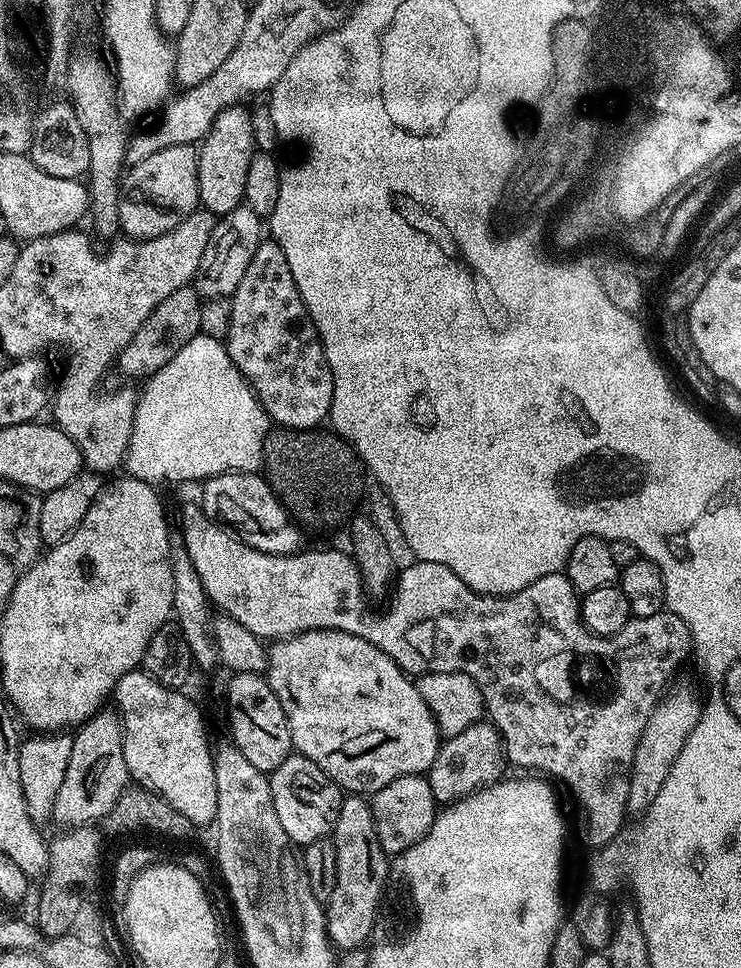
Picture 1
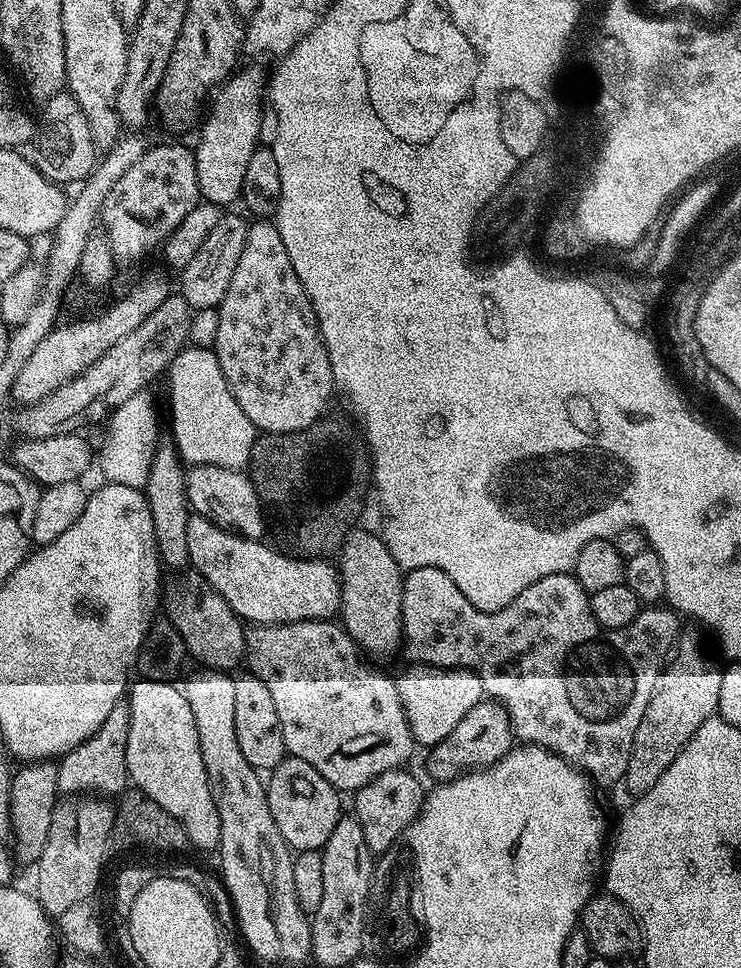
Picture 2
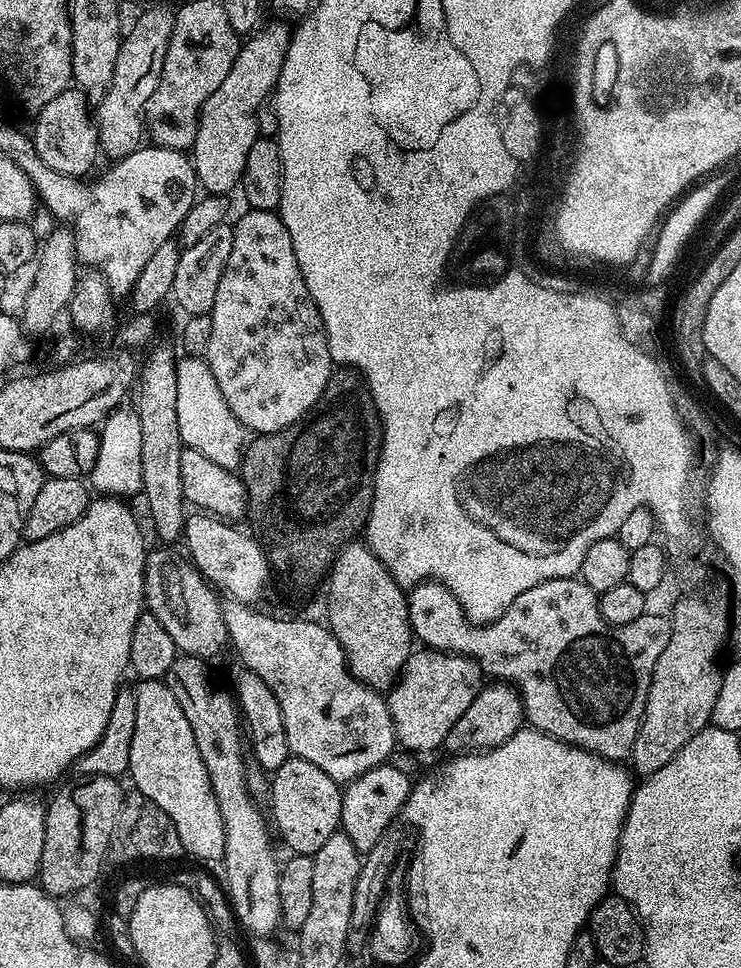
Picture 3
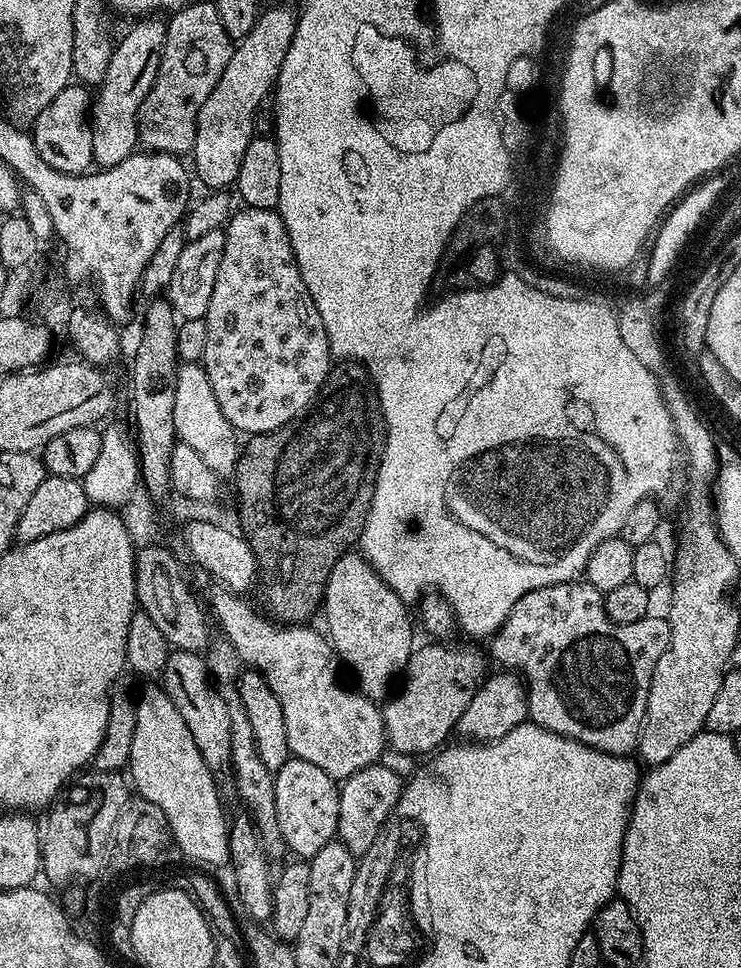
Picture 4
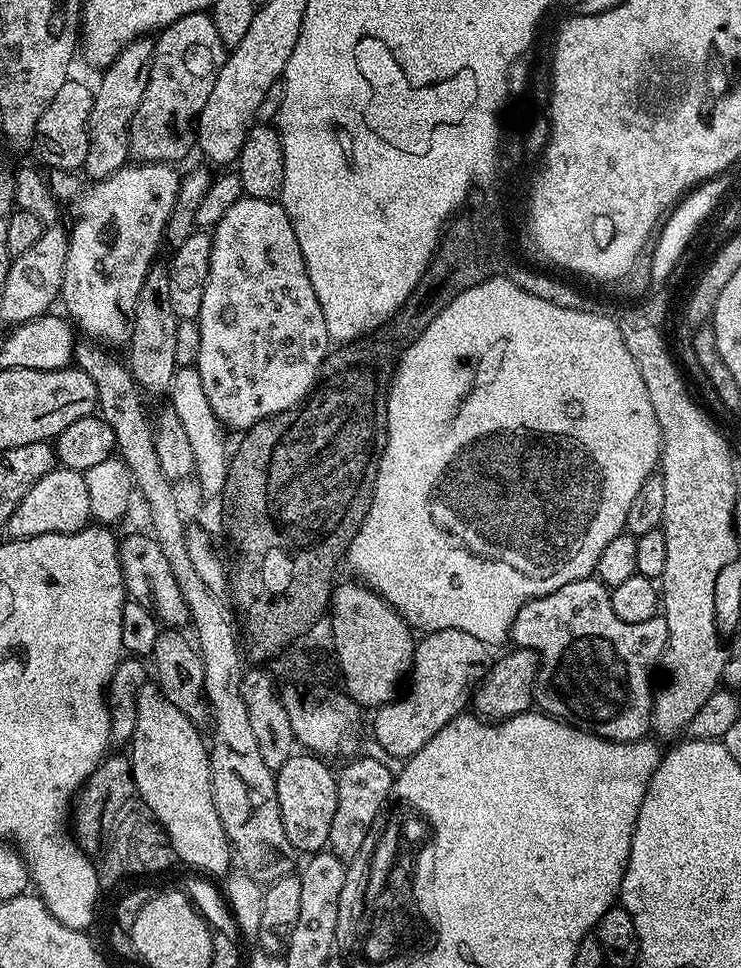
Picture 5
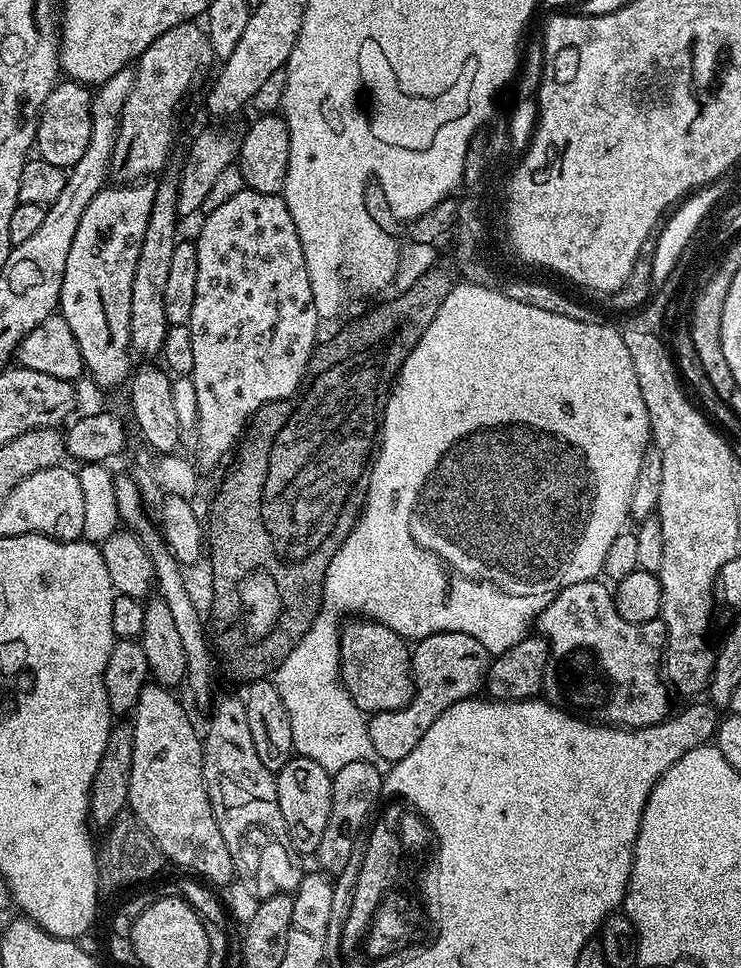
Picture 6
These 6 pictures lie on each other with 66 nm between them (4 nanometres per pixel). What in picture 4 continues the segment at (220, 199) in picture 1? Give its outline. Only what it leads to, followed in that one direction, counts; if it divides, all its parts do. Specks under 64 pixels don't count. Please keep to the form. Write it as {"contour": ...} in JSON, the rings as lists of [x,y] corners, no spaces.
{"contour":[[[265,7],[258,22],[254,22],[254,30],[250,30],[250,34],[246,34],[246,38],[242,38],[235,45],[230,62],[226,62],[226,70],[222,70],[222,78],[218,78],[218,86],[214,86],[214,90],[210,90],[210,98],[202,102],[202,110],[198,110],[196,141],[190,159],[196,163],[195,179],[200,179],[205,184],[205,189],[228,190],[235,185],[238,170],[242,170],[242,154],[246,154],[246,146],[250,146],[256,132],[256,111],[258,106],[265,104],[275,89],[282,62],[286,58],[286,50],[290,50],[290,42],[296,33],[297,19],[297,13],[292,13],[288,8]]]}

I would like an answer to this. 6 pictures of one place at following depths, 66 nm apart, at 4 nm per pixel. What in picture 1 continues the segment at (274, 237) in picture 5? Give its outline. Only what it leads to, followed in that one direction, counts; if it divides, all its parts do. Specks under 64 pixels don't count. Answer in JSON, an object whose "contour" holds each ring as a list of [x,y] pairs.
{"contour":[[[261,242],[238,290],[230,297],[230,330],[226,337],[226,347],[234,366],[243,374],[256,399],[264,405],[264,413],[273,425],[293,430],[316,430],[329,419],[332,411],[334,382],[324,347],[317,343],[320,329],[308,317],[306,306],[298,294],[294,274],[290,274],[290,262],[282,254],[275,242]]]}

